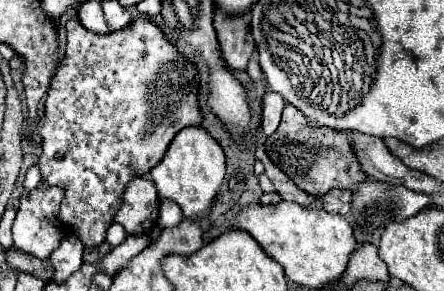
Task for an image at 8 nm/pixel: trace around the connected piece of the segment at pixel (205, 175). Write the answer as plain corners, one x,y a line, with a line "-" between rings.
185,127
171,141
163,161
151,171
159,199
175,201
185,217
205,217
203,231
209,231
209,207
221,189
225,177
225,153
221,145
203,127

